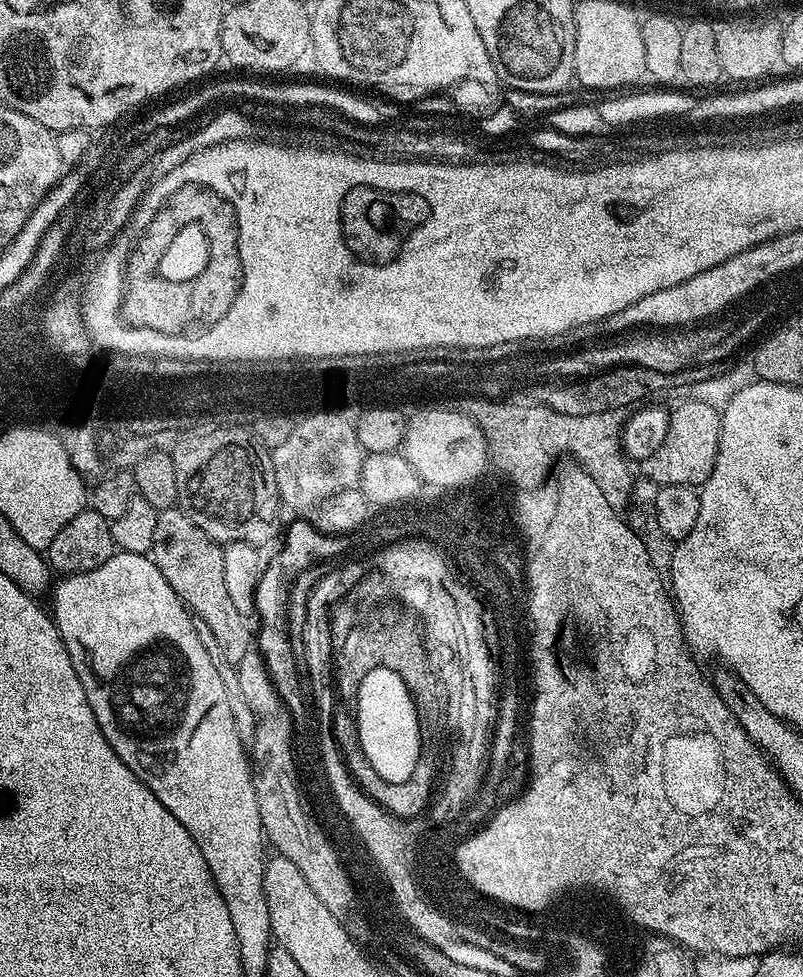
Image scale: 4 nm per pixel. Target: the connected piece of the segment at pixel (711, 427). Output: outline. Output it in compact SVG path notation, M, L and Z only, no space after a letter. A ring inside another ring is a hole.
M701 404L682 407L673 420L672 432L667 434L662 446L658 446L656 458L646 458L642 461L642 468L656 486L667 484L702 486L714 470L712 454L715 451L715 440L716 417L712 415L711 409L704 408Z

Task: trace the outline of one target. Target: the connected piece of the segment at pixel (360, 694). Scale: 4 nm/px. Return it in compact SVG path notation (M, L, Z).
M376 668L362 678L360 688L354 692L358 734L362 750L374 768L387 783L404 783L413 774L420 754L420 722L415 702L407 683L394 670Z

